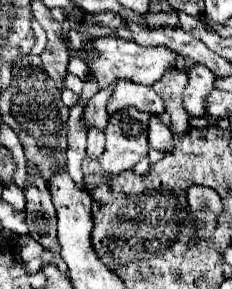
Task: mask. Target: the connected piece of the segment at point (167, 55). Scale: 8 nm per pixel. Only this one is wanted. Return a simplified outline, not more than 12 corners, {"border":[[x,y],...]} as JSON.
{"border":[[120,37],[78,49],[100,89],[116,79],[154,85],[178,53]]}

